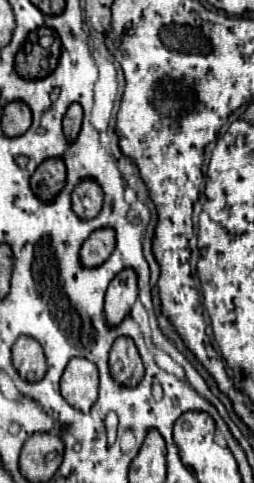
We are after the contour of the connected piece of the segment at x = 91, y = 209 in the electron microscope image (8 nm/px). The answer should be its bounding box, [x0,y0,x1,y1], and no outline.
[72,179,104,219]

